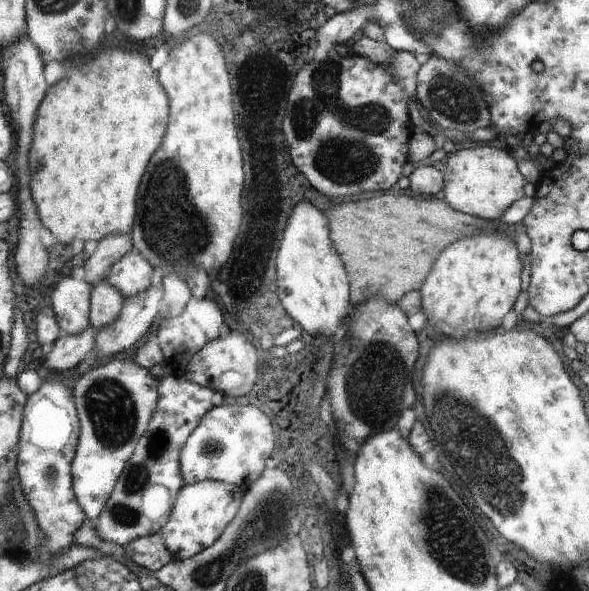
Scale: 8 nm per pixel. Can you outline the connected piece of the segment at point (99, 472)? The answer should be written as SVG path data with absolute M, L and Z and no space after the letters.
M111 359L81 375L73 391L81 422L81 438L71 464L73 491L87 517L96 521L153 417L159 401L158 379L137 363L127 365L123 360Z

